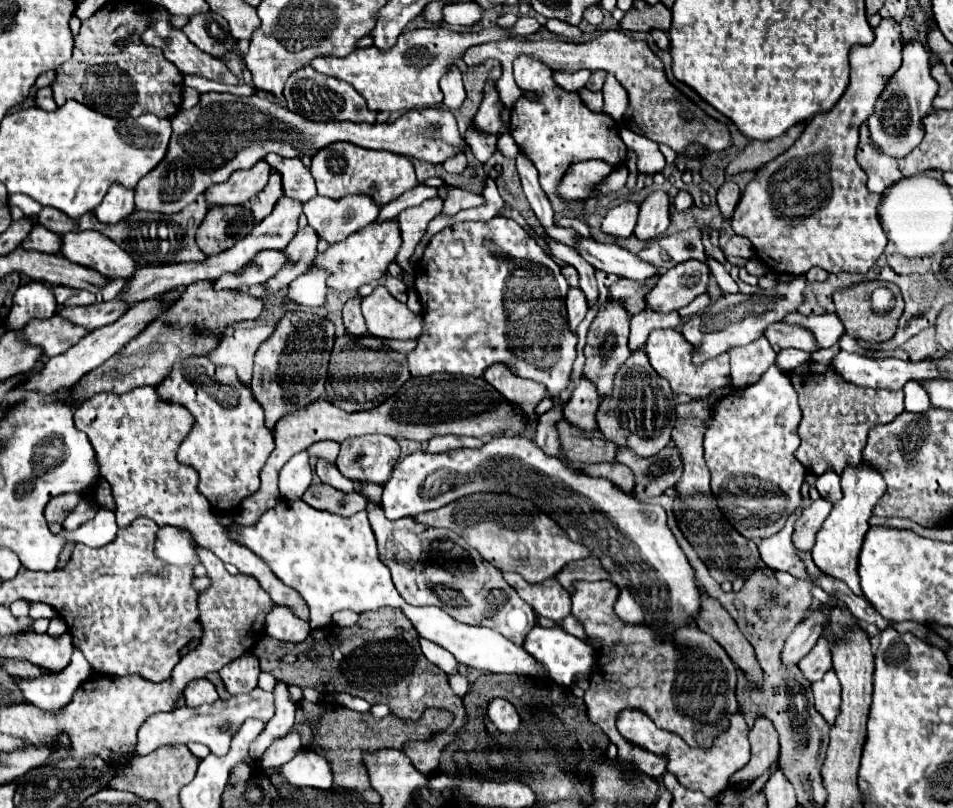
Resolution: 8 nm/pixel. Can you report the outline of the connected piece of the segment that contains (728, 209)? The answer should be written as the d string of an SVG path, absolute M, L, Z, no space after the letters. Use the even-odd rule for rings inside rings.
M733 180L725 182L725 184L719 188L719 192L717 192L717 204L719 204L723 216L729 216L729 214L735 210L739 198L741 198L741 190L739 190L739 186L737 186Z

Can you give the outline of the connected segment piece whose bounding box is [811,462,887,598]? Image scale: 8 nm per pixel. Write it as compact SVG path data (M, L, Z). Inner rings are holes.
M861 462L859 466L851 466L851 464L845 466L843 476L841 476L841 490L843 490L843 498L833 506L829 518L823 522L823 528L819 530L817 542L811 552L813 552L815 564L823 572L835 576L837 580L843 580L853 590L853 594L865 598L859 586L857 562L859 562L859 552L861 552L865 534L869 530L869 518L877 502L883 498L887 484L877 468L873 468L867 462Z

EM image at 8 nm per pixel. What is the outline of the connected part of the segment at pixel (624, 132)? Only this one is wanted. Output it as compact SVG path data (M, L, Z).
M621 128L619 136L627 144L627 148L637 152L637 170L641 174L657 174L665 168L667 160L655 142L651 142L645 136L639 136L627 128Z

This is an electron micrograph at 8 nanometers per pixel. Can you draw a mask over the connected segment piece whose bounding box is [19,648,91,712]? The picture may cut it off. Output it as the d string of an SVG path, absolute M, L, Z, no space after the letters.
M74 648L71 664L61 674L39 680L23 680L19 686L27 702L47 712L59 712L65 704L69 704L77 688L87 680L89 672L91 664L85 660L80 649Z

